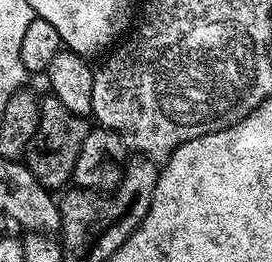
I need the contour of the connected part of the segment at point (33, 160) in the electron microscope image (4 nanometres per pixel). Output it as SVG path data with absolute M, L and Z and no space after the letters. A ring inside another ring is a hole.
M46 96L40 99L38 108L38 127L24 152L23 161L30 172L51 192L60 191L70 185L75 172L75 160L79 160L79 148L87 140L90 123L82 115L68 110L57 98Z

